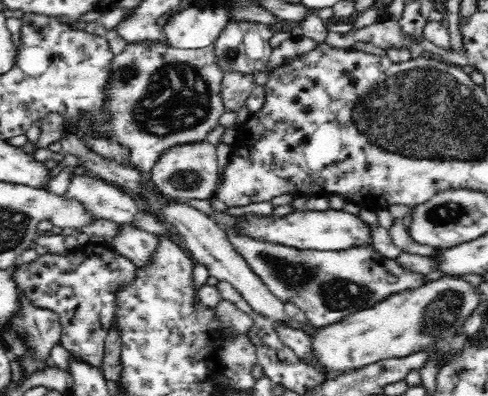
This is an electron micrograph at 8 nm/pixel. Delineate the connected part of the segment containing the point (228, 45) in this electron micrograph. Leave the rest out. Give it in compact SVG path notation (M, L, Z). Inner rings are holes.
M229 21L226 25L227 28L221 32L221 36L215 42L215 56L218 65L225 73L229 70L245 73L252 71L256 65L253 65L247 56L243 45L243 34L247 30L255 30L265 44L268 44L274 34L269 26L258 22Z

